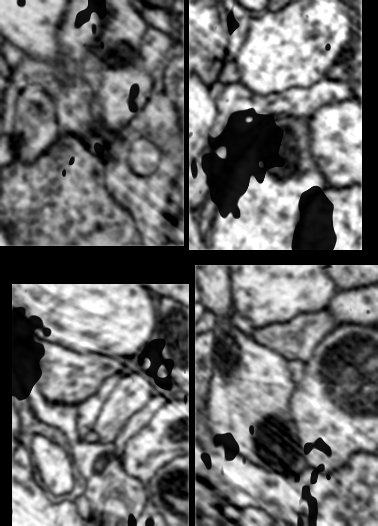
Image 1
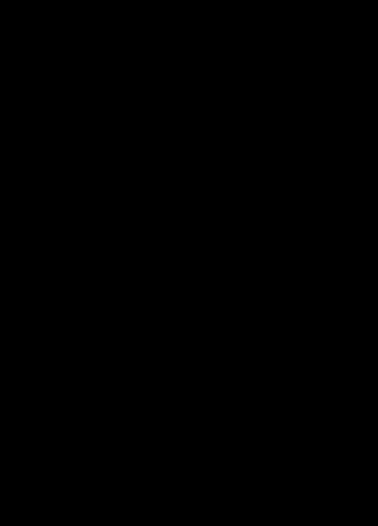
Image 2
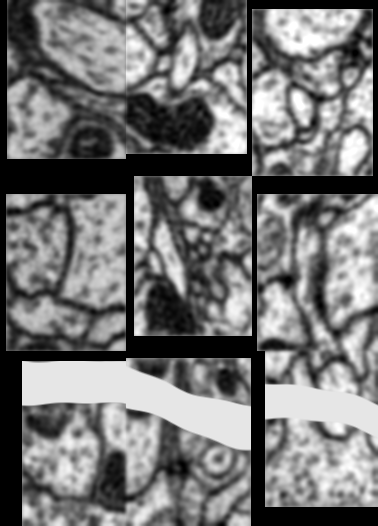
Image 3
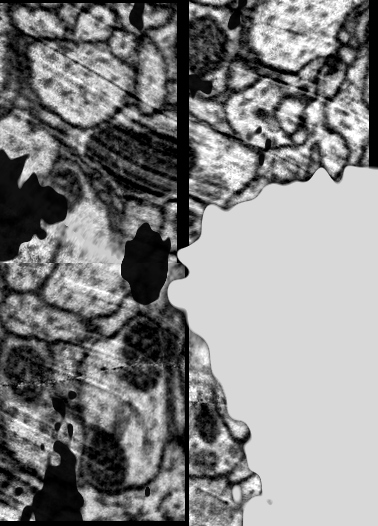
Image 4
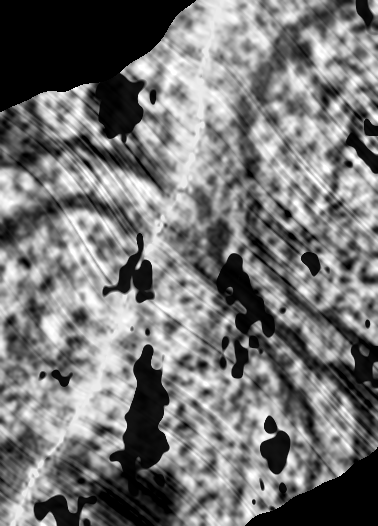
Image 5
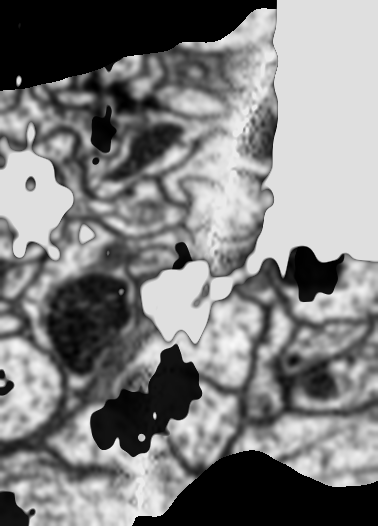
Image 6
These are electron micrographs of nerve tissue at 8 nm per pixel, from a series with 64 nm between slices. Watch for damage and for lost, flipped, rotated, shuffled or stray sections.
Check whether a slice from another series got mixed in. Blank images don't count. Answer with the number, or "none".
5

